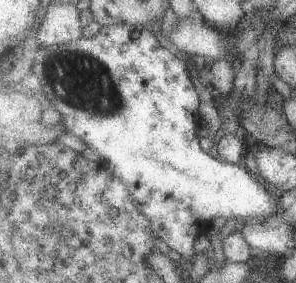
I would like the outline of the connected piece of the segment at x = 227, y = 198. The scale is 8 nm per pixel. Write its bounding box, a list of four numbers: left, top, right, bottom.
[33,23,280,261]

